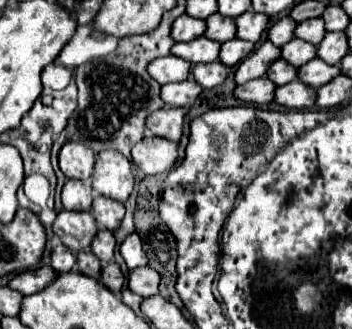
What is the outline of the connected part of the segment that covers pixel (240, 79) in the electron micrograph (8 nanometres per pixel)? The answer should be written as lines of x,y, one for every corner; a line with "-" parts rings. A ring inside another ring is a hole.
264,42
260,44
254,54
250,54
242,64
240,68
236,70
236,84
244,84
248,80
254,80
254,78
262,78
266,76
268,68
272,66
272,62
276,62
278,58
282,56
282,50
278,46
274,46
272,42

